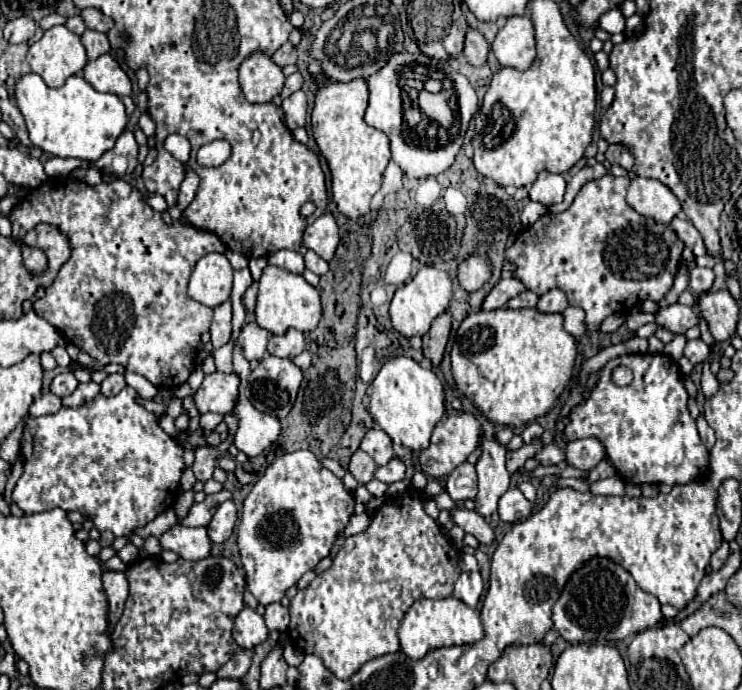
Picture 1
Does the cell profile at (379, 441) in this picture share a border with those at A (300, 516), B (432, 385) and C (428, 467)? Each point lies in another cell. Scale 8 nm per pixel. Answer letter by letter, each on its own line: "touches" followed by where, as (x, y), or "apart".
A: apart
B: touches (387, 434)
C: apart

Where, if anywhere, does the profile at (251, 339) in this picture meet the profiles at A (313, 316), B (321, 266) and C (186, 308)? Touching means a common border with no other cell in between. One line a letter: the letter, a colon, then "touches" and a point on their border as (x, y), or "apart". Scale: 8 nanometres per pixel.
A: touches (260, 327)
B: apart
C: apart

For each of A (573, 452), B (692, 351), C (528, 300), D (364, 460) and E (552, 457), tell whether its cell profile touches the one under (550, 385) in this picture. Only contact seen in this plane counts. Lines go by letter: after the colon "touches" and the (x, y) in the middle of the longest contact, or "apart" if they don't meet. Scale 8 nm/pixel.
A: apart
B: apart
C: touches (520, 308)
D: apart
E: apart

